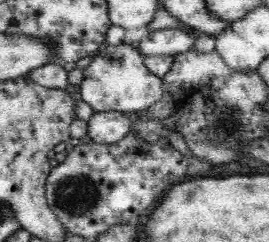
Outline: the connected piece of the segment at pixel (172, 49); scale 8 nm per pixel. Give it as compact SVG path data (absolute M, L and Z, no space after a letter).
M183 24L181 28L163 28L163 30L156 30L150 32L142 38L140 53L169 55L191 52L196 45L198 32L191 26Z

